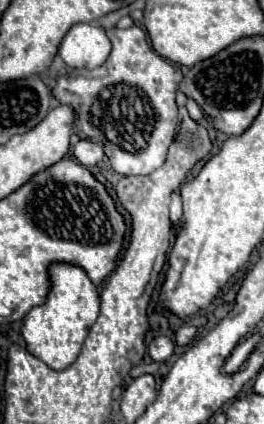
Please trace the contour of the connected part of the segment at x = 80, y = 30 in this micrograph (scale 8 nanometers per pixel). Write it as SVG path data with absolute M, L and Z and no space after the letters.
M89 23L73 25L59 45L59 57L73 69L93 69L105 63L111 41L105 29Z

